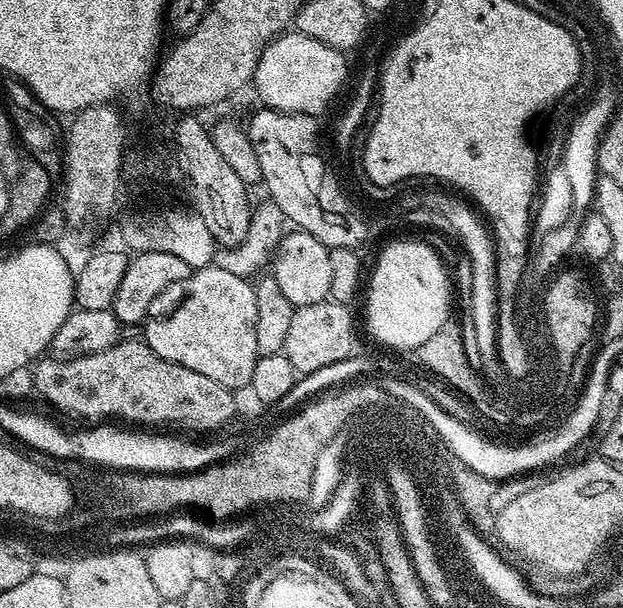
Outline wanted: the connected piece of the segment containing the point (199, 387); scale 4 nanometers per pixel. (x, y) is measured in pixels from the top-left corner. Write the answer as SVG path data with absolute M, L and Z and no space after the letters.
M140 338L118 341L113 347L89 355L42 357L33 367L33 390L65 415L78 415L87 421L124 421L149 429L217 431L237 411L234 392L187 369L163 361Z

